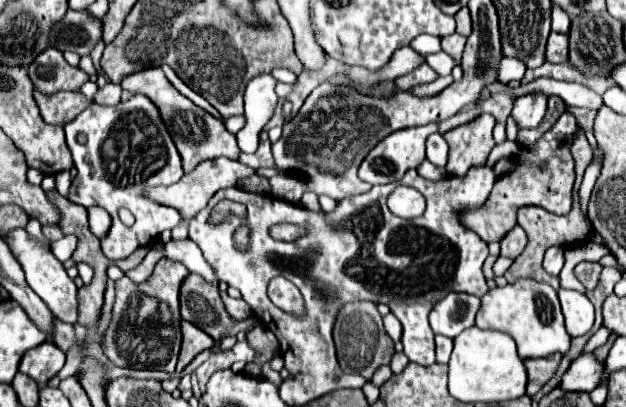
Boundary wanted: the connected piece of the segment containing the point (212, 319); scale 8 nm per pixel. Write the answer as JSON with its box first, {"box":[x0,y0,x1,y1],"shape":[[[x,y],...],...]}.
{"box":[180,273,250,341],"shape":[[[196,273],[186,275],[184,283],[180,285],[180,315],[216,341],[222,335],[236,335],[240,329],[250,327],[250,319],[238,323],[232,321],[224,309],[218,285]]]}

